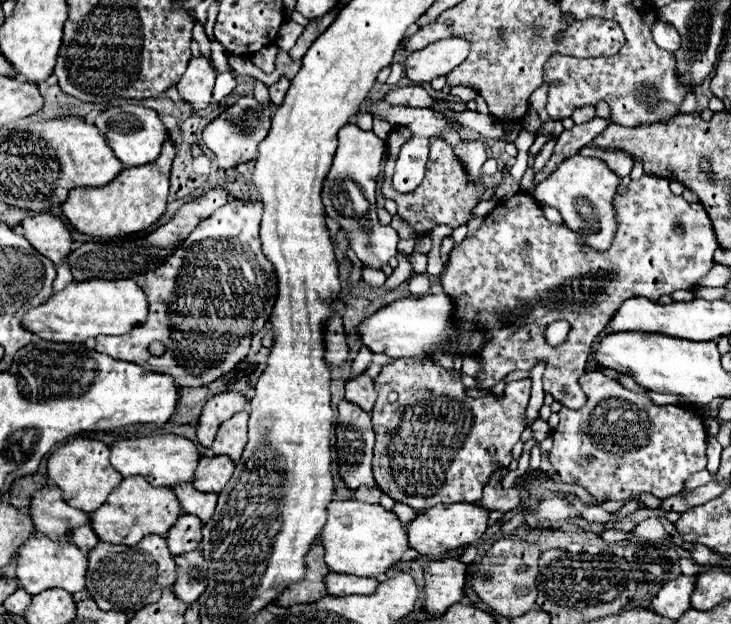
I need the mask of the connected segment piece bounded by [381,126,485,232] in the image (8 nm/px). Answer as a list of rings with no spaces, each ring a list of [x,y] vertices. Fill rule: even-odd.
[[[395,126],[391,130],[391,134],[389,134],[389,140],[387,140],[389,158],[385,162],[385,178],[383,178],[383,186],[381,186],[383,196],[397,202],[397,214],[405,222],[409,222],[417,232],[431,230],[437,224],[449,224],[453,228],[457,228],[459,224],[465,224],[471,218],[471,208],[481,200],[481,194],[483,194],[485,188],[481,184],[467,184],[467,176],[465,176],[463,164],[455,158],[453,148],[447,142],[441,142],[441,140],[437,142],[437,150],[429,156],[429,166],[427,166],[425,178],[413,192],[405,192],[405,194],[393,192],[391,176],[393,176],[393,168],[395,168],[395,160],[397,160],[399,148],[401,148],[401,144],[405,140],[409,140],[407,128],[405,126]],[[441,146],[443,146],[443,150],[441,150]]]

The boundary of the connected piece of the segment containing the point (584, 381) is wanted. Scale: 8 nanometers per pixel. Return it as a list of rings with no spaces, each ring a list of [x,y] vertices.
[[[589,370],[589,372],[585,372],[579,378],[579,384],[581,384],[583,392],[587,394],[587,404],[583,408],[579,408],[579,410],[571,410],[571,408],[561,408],[559,410],[559,418],[561,420],[559,420],[559,426],[553,430],[553,448],[549,452],[549,460],[551,460],[553,468],[557,470],[557,474],[559,474],[559,478],[563,482],[583,486],[597,500],[619,500],[619,502],[625,502],[625,500],[631,498],[631,494],[639,496],[643,492],[653,494],[657,498],[679,494],[683,490],[683,482],[691,474],[695,474],[699,470],[705,470],[705,466],[707,466],[707,456],[705,456],[705,450],[707,450],[707,430],[705,430],[705,424],[701,422],[701,416],[697,416],[693,408],[689,408],[689,406],[673,406],[673,404],[669,404],[669,406],[655,406],[645,394],[637,394],[637,392],[631,392],[631,390],[623,388],[617,380],[607,378],[601,370]]]

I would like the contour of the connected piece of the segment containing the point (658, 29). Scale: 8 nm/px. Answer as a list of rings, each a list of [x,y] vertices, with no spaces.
[[[655,22],[653,26],[653,40],[659,48],[667,50],[667,52],[677,52],[677,48],[681,48],[681,36],[679,32],[665,22]]]

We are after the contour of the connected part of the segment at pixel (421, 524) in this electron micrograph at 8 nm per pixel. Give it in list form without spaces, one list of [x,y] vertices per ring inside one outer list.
[[[437,504],[425,512],[419,512],[419,516],[407,526],[409,544],[419,554],[425,554],[429,558],[441,558],[447,550],[455,550],[459,546],[469,546],[477,542],[487,530],[487,520],[489,510],[481,508],[479,504]]]

